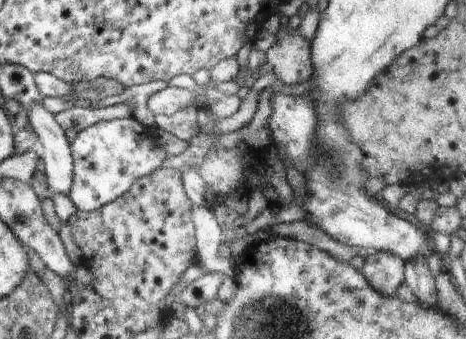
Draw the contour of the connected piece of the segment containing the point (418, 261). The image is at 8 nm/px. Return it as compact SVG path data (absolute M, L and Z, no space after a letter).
M423 255L413 257L404 262L404 281L410 291L418 298L422 307L437 309L438 294L433 273L429 270Z

